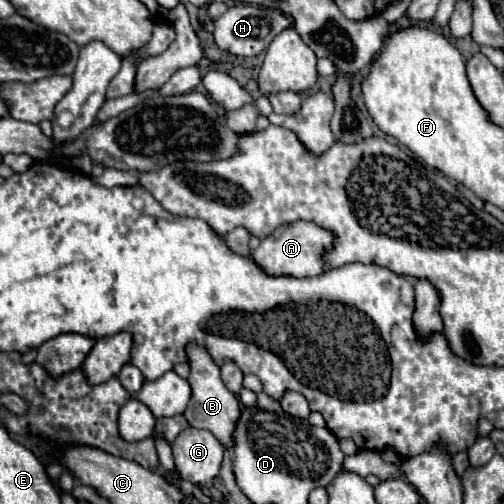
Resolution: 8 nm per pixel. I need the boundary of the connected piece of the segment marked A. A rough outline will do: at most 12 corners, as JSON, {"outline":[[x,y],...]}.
{"outline":[[279,225],[251,251],[271,275],[315,277],[335,233]]}

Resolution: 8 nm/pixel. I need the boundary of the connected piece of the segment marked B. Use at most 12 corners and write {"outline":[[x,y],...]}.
{"outline":[[199,345],[187,347],[193,389],[185,419],[235,447],[239,399]]}

